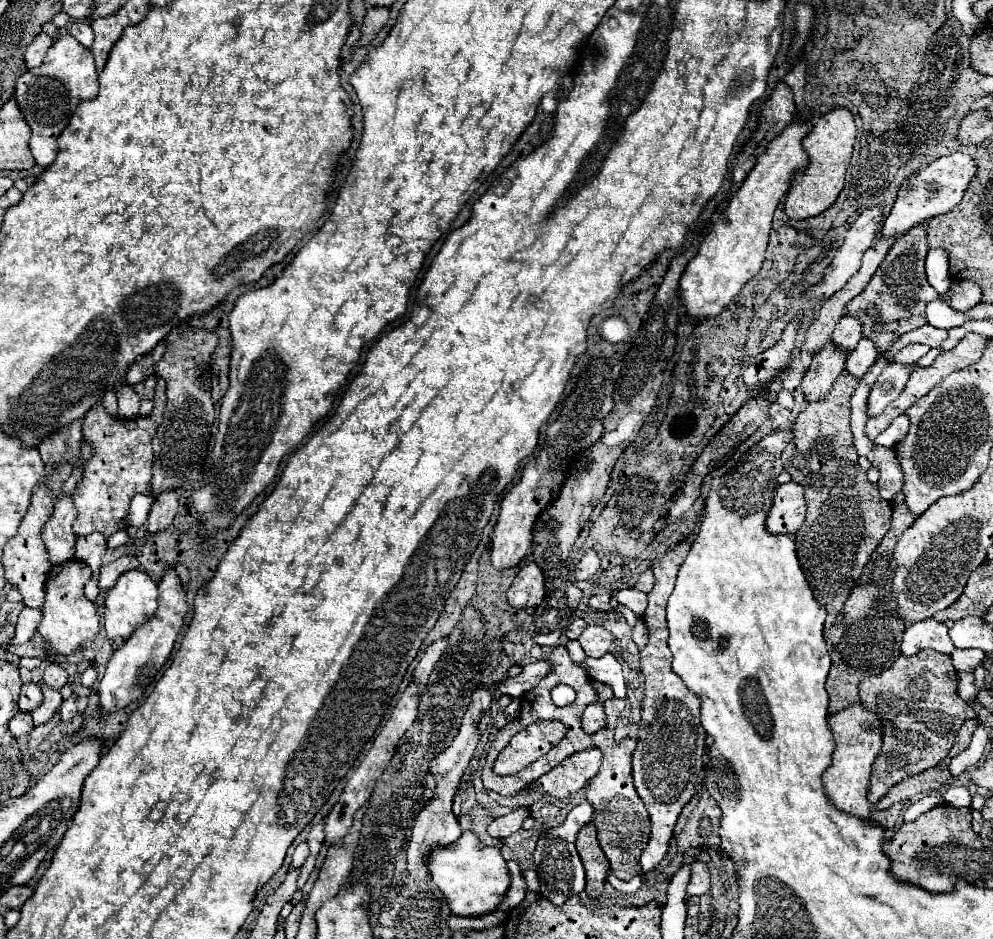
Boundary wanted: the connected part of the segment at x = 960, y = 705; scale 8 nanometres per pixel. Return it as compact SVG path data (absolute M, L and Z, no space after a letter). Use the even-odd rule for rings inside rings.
M922 650L916 656L900 656L880 676L870 676L860 684L862 706L874 712L882 722L882 750L874 760L868 802L876 804L890 786L908 776L916 776L924 770L938 766L954 744L954 738L968 718L977 713L956 692L958 672L952 666L952 658L938 654L936 650Z

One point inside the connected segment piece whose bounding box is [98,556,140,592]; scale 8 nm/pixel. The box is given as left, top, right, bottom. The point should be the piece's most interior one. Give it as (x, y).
(111, 572)

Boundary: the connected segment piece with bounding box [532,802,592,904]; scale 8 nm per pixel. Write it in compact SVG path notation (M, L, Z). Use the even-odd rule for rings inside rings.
M582 802L570 810L564 824L546 830L536 844L536 850L532 854L534 870L540 880L540 892L550 900L552 904L564 904L570 896L580 894L584 890L584 866L576 849L578 830L586 826L592 818L592 806L588 802ZM547 835L549 838L542 838ZM572 850L574 850L574 864L572 864Z

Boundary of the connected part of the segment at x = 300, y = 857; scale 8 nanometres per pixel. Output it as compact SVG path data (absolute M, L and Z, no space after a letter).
M300 842L292 854L292 866L302 866L306 862L310 854L310 848L308 848L308 842Z

